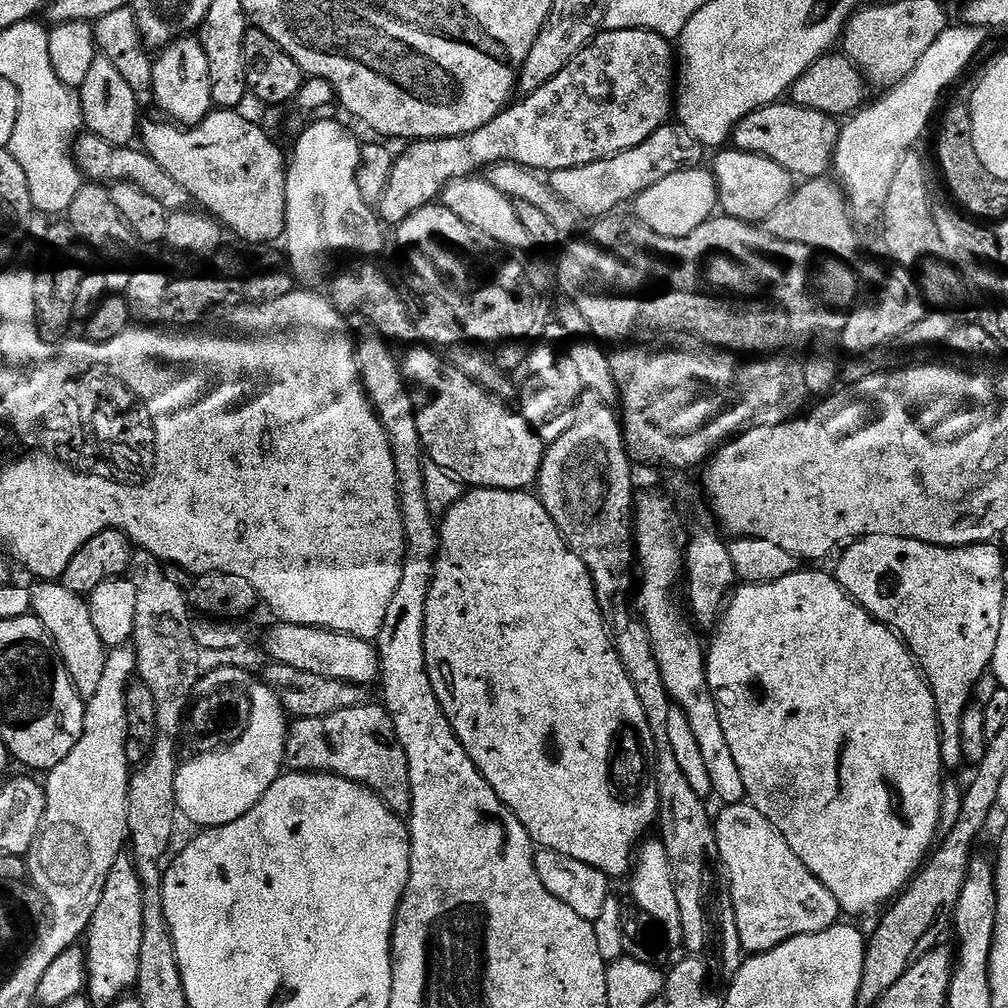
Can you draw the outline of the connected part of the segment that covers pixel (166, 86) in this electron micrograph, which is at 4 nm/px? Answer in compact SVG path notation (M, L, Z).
M181 34L171 44L165 44L155 57L152 69L154 78L150 96L156 99L157 106L168 115L165 117L177 124L191 126L202 122L213 111L210 62L206 58L206 50L195 35Z

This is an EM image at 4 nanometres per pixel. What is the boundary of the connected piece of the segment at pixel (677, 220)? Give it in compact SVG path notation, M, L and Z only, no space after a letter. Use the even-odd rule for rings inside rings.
M704 166L683 168L667 175L657 183L640 192L632 202L633 213L665 237L689 236L698 226L712 219L720 203L716 177Z

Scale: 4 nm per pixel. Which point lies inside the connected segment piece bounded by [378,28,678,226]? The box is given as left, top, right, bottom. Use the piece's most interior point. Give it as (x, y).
(619, 90)

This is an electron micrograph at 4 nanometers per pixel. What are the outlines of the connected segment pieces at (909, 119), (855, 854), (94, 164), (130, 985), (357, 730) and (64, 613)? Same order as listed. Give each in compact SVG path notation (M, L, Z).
M960 22L957 28L956 25L949 26L938 42L934 42L934 46L922 54L922 62L910 70L907 78L887 89L881 95L884 96L881 100L873 99L865 103L863 108L843 121L832 168L835 179L848 197L849 205L857 213L883 209L886 194L890 194L890 185L894 182L894 173L898 171L898 162L902 162L904 155L917 147L916 143L927 130L932 115L934 120L941 107L940 95L967 70L968 63L979 54L984 44L984 32L983 27L969 26L964 22Z
M798 570L786 578L778 578L778 582L746 584L737 587L724 609L724 615L721 616L719 624L714 629L714 635L716 637L713 638L712 645L709 643L706 648L708 685L714 694L714 702L718 706L718 718L722 718L722 730L726 734L726 743L730 745L730 754L734 754L734 763L738 766L738 774L742 774L742 786L744 787L747 803L756 808L758 814L765 816L777 828L782 834L784 841L790 846L790 850L794 850L794 854L802 862L802 866L806 866L806 870L810 870L810 874L814 874L814 878L818 878L818 882L822 882L822 886L826 886L826 890L830 890L830 894L834 894L840 911L845 917L856 918L852 916L864 916L867 912L874 911L875 908L881 907L880 909L883 909L889 902L895 901L903 893L904 889L912 883L917 873L919 873L922 865L925 863L926 857L933 851L932 843L935 842L936 831L940 828L940 822L942 823L943 788L946 781L946 769L944 767L944 759L942 758L938 710L934 702L934 694L928 685L928 679L920 671L920 665L912 657L911 650L904 645L904 641L892 629L887 628L879 620L875 620L861 604L856 603L845 592L843 586L837 582L835 575L828 573L827 576L824 572L804 572L804 570Z
M80 134L74 143L74 157L81 172L92 182L127 182L146 190L170 214L181 209L187 209L190 204L188 191L167 170L162 170L154 158L144 151L143 147L132 144L115 144L106 142L106 138L91 134Z
M121 854L110 866L110 878L106 878L104 893L92 911L86 933L86 996L93 1005L115 1005L135 989L143 933L144 888L131 855Z
M365 702L329 716L297 719L288 729L284 758L292 772L331 774L363 784L393 812L407 814L412 811L412 795L406 754L396 740L392 716L387 708L376 704Z
M46 580L31 585L31 615L37 616L46 626L52 643L56 645L56 653L66 666L78 694L87 702L94 698L102 679L102 670L106 666L109 649L105 648L102 638L98 638L98 629L90 619L90 606L87 599L76 592L71 592L62 582Z

